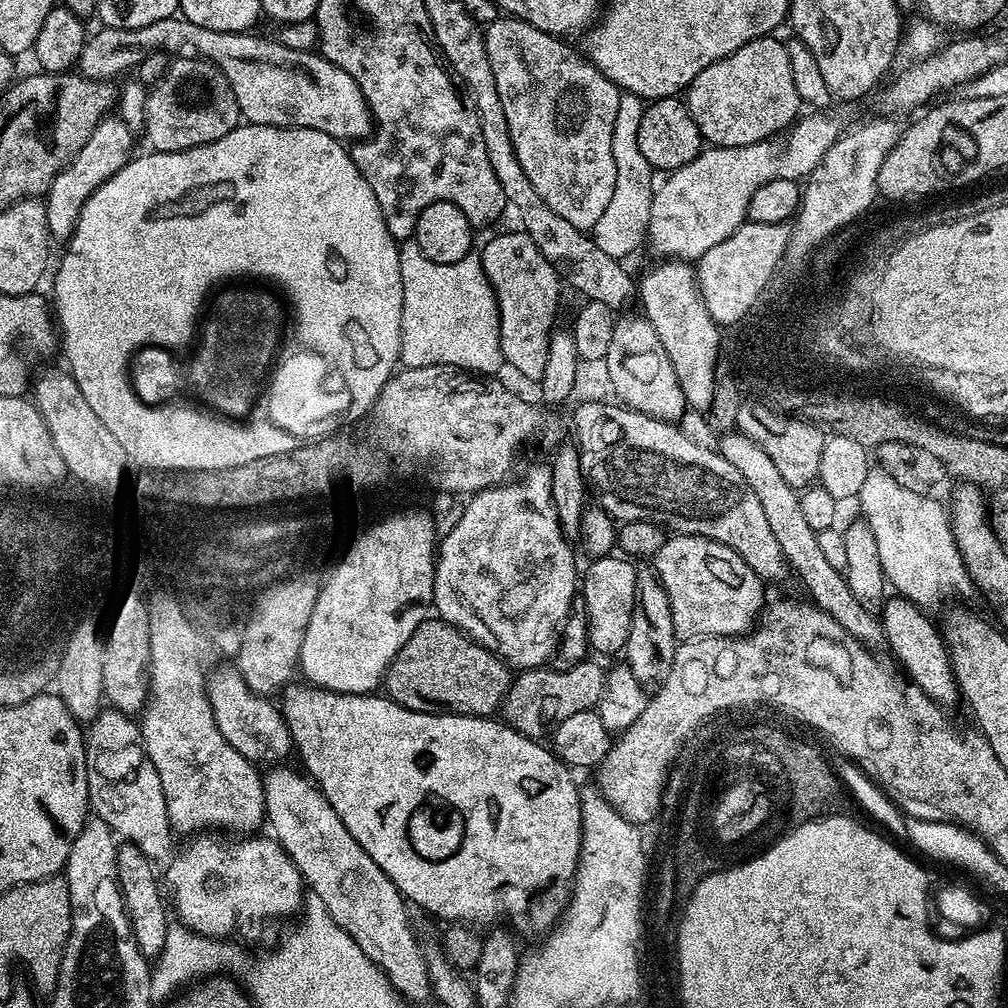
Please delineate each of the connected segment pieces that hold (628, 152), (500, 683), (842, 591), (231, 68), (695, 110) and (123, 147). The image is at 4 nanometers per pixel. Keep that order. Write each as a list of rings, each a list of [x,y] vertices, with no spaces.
[[[624,92],[618,102],[618,118],[614,118],[614,138],[610,138],[610,150],[614,150],[614,194],[602,218],[590,229],[592,241],[610,258],[624,262],[639,244],[645,241],[650,222],[650,206],[654,191],[654,170],[646,162],[638,146],[638,126],[642,126],[642,114],[646,104],[632,92]]]
[[[429,618],[420,623],[418,630],[410,634],[406,646],[398,650],[392,665],[384,674],[382,688],[389,700],[415,712],[433,712],[439,716],[491,717],[495,713],[492,711],[495,708],[497,711],[508,697],[508,688],[513,679],[509,665],[488,648],[483,648],[467,632],[459,632],[453,624],[448,624],[442,619]]]
[[[725,431],[719,438],[720,455],[742,474],[750,490],[754,490],[758,502],[762,502],[762,510],[766,513],[766,520],[770,522],[770,530],[774,530],[774,538],[778,538],[782,546],[784,559],[788,561],[791,571],[800,575],[805,590],[809,592],[807,595],[811,603],[826,614],[830,614],[830,618],[834,618],[834,622],[838,622],[848,634],[858,638],[858,642],[873,650],[883,649],[886,641],[881,617],[866,610],[857,601],[850,586],[847,585],[845,573],[830,566],[829,560],[825,559],[817,532],[810,528],[809,523],[805,521],[805,515],[802,514],[801,493],[792,488],[790,482],[786,482],[786,478],[782,478],[782,473],[779,472],[778,466],[774,466],[770,454],[766,454],[766,450],[762,450],[762,446],[758,446],[758,442],[751,440],[745,432]]]
[[[171,16],[170,18],[162,18],[158,22],[150,22],[150,26],[142,26],[141,28],[110,28],[107,26],[100,26],[100,27],[97,27],[97,29],[98,29],[97,32],[94,33],[93,36],[91,33],[91,35],[89,35],[87,37],[87,39],[85,39],[84,49],[82,50],[82,54],[80,55],[80,58],[78,61],[79,75],[84,76],[88,80],[106,80],[109,82],[115,81],[117,79],[115,76],[121,75],[120,77],[123,77],[125,74],[128,74],[128,73],[123,74],[123,72],[128,72],[131,70],[131,68],[132,68],[132,71],[139,69],[140,63],[143,60],[145,60],[146,57],[149,56],[152,52],[164,52],[165,54],[168,55],[169,58],[179,58],[182,56],[195,56],[199,59],[210,61],[210,63],[213,64],[215,68],[217,68],[218,70],[222,70],[222,74],[226,78],[226,82],[230,82],[230,90],[234,90],[234,98],[236,99],[236,101],[238,102],[238,106],[240,107],[241,117],[243,117],[243,119],[245,121],[247,121],[247,123],[261,124],[262,126],[278,126],[279,128],[305,128],[306,130],[322,130],[322,134],[330,134],[330,138],[334,138],[335,140],[338,140],[341,142],[359,142],[359,141],[368,139],[368,137],[371,136],[371,134],[372,134],[372,129],[374,127],[374,121],[372,119],[372,111],[368,109],[368,103],[366,102],[364,95],[362,94],[358,84],[356,82],[354,82],[354,80],[352,78],[350,78],[350,74],[346,74],[346,70],[342,70],[341,68],[335,68],[335,66],[333,66],[333,64],[331,64],[331,62],[329,62],[329,60],[325,60],[323,56],[317,54],[315,51],[303,52],[302,50],[290,50],[290,46],[282,46],[280,44],[279,39],[272,38],[272,40],[267,40],[267,38],[264,36],[252,36],[253,33],[251,31],[223,32],[222,30],[206,30],[206,26],[198,26],[194,22],[190,22],[189,20],[186,20],[183,18],[177,18],[176,16]]]
[[[773,35],[752,39],[734,54],[727,55],[702,70],[688,85],[686,103],[705,143],[720,148],[754,145],[771,139],[772,134],[782,129],[785,131],[795,123],[801,113],[802,102],[793,82],[787,45],[776,39]]]
[[[109,114],[98,122],[98,126],[94,126],[94,134],[86,138],[86,146],[82,146],[76,157],[57,174],[46,193],[44,209],[48,234],[53,241],[66,242],[72,237],[82,214],[82,206],[86,206],[90,194],[94,194],[94,190],[98,190],[102,182],[114,178],[114,174],[118,174],[118,170],[122,170],[122,166],[133,159],[132,140],[133,132],[120,121],[119,115]]]

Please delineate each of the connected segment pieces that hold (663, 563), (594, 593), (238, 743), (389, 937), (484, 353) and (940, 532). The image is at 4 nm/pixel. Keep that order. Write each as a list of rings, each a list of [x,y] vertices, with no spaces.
[[[672,534],[655,554],[654,567],[660,585],[670,598],[677,637],[738,636],[757,623],[765,607],[765,581],[730,546],[701,536]]]
[[[620,554],[598,556],[591,563],[582,572],[584,613],[588,615],[588,643],[593,653],[623,653],[627,639],[630,638],[631,618],[634,614],[637,565]]]
[[[215,668],[207,673],[206,687],[210,708],[214,710],[214,722],[218,722],[222,738],[226,738],[226,742],[230,742],[230,746],[234,746],[234,750],[238,750],[238,754],[245,756],[251,764],[272,766],[287,761],[284,759],[288,755],[291,757],[294,749],[283,712],[269,697],[259,696],[254,690],[250,690],[239,668]]]
[[[288,766],[269,767],[268,773],[265,771],[262,776],[264,815],[267,827],[272,827],[271,835],[294,862],[311,893],[322,898],[322,906],[326,906],[330,918],[334,918],[334,922],[338,922],[338,926],[342,926],[346,934],[350,934],[350,938],[354,938],[354,942],[362,946],[362,954],[366,954],[370,962],[374,962],[384,971],[394,990],[409,1002],[429,999],[432,996],[432,983],[426,970],[421,941],[416,941],[412,924],[408,921],[409,905],[394,886],[394,882],[390,882],[388,875],[378,866],[378,862],[374,862],[374,858],[370,858],[370,854],[366,854],[366,850],[362,850],[362,846],[358,846],[358,842],[350,838],[350,830],[342,826],[342,818],[334,814],[334,806],[326,802],[326,798],[311,779],[303,771],[295,772],[292,768],[284,767]]]
[[[415,239],[399,245],[402,270],[402,342],[400,364],[405,368],[431,364],[449,364],[472,374],[496,374],[504,364],[500,353],[500,315],[496,305],[496,291],[484,273],[479,255],[463,256],[458,262],[435,264],[422,254]]]
[[[881,466],[869,467],[866,482],[862,482],[862,490],[858,497],[858,503],[864,510],[863,519],[867,521],[878,544],[878,555],[881,558],[885,581],[891,587],[893,584],[896,587],[893,589],[899,595],[911,600],[921,610],[933,610],[932,608],[943,602],[944,596],[964,596],[974,588],[952,533],[949,509],[945,505],[943,508],[934,497],[932,494],[924,495],[906,490],[905,486],[900,486]]]

